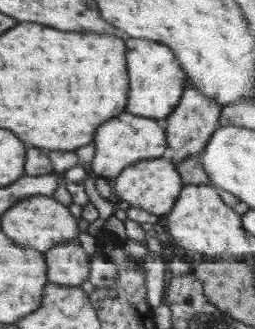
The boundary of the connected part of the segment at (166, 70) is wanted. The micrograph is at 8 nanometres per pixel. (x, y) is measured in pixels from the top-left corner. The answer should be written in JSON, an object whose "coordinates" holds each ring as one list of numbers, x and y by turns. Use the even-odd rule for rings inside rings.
{"coordinates":[[126,38,126,58,130,76,130,98,125,112,163,122,181,103,184,95,184,69,168,45,155,40]]}

